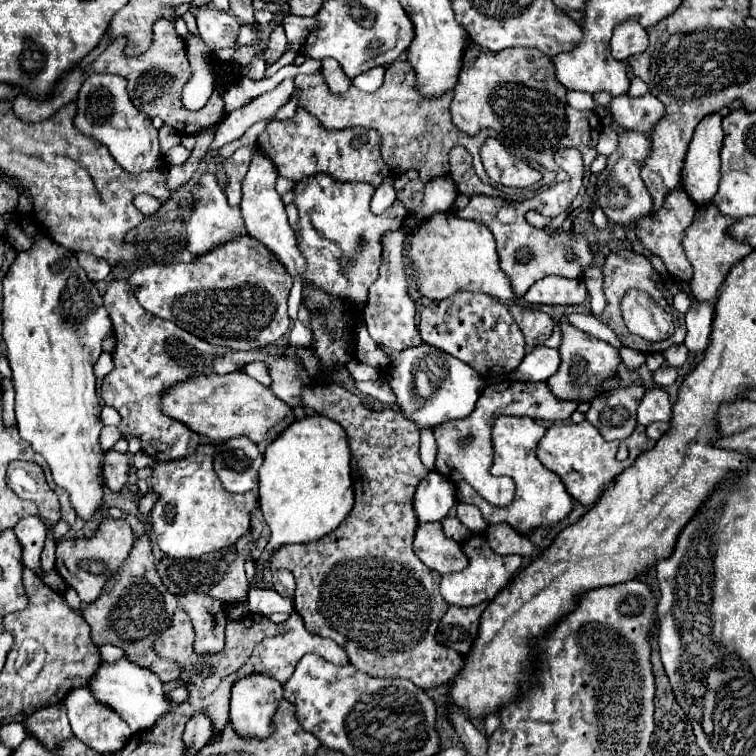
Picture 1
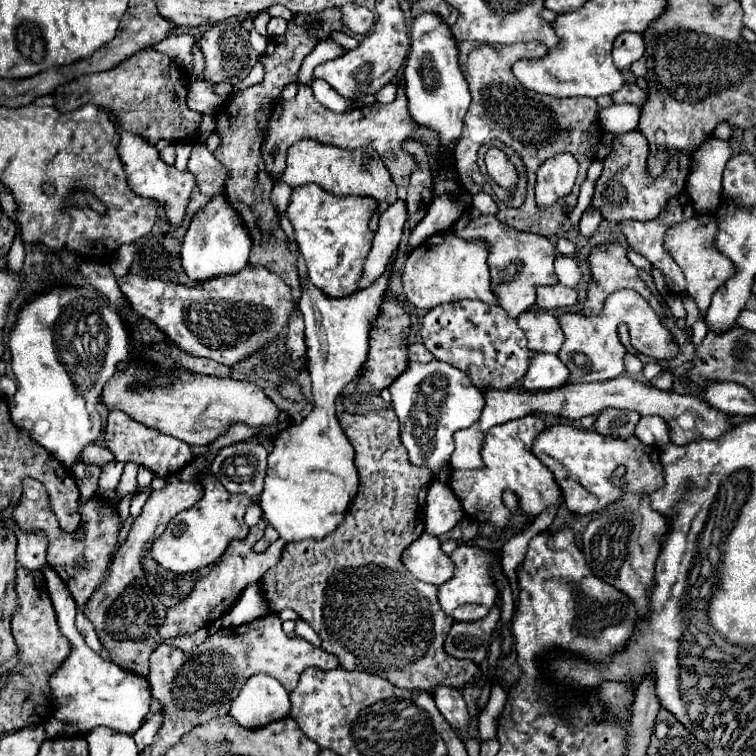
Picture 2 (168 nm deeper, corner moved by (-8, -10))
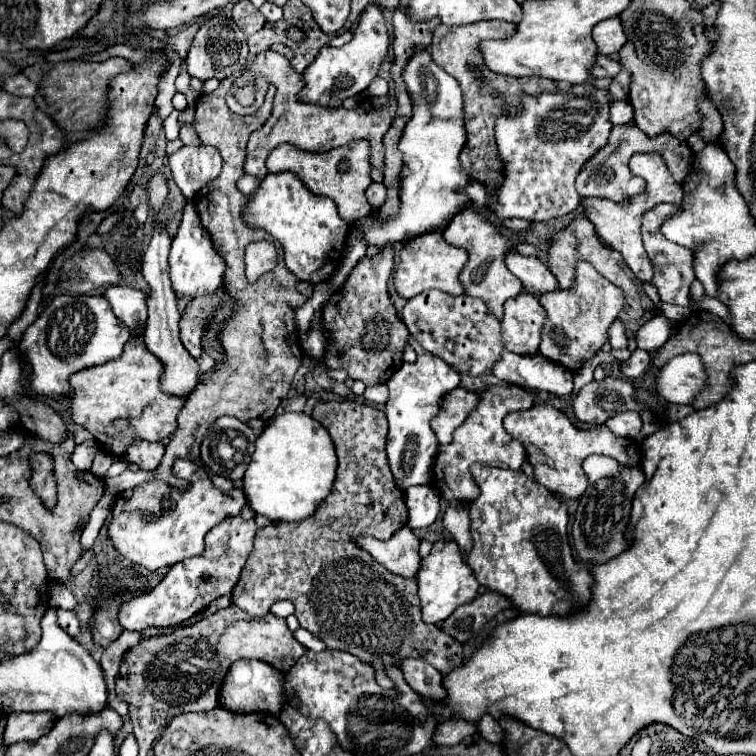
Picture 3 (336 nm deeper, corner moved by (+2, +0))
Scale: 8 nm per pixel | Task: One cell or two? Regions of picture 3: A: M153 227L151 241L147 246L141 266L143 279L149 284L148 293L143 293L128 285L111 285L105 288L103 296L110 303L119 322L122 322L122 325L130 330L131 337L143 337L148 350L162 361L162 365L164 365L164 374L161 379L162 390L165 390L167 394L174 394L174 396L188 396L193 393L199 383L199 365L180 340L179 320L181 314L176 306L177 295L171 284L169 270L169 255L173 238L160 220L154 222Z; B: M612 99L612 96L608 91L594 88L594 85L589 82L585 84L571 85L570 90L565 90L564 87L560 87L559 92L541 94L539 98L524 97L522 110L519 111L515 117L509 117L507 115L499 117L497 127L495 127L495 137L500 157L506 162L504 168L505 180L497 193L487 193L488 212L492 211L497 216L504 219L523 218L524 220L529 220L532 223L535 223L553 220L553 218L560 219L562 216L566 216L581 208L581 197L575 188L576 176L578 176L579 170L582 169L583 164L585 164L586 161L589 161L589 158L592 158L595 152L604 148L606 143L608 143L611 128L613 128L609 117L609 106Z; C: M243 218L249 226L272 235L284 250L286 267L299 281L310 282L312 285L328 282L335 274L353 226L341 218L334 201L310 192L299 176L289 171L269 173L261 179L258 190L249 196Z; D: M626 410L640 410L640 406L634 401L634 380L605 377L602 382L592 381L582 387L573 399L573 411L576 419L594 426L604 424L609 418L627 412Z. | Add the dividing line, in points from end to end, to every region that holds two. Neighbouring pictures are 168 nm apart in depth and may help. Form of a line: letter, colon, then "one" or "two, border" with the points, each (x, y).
A: two, border (148, 293), (146, 295), (147, 319), (143, 336)
B: one
C: one
D: one

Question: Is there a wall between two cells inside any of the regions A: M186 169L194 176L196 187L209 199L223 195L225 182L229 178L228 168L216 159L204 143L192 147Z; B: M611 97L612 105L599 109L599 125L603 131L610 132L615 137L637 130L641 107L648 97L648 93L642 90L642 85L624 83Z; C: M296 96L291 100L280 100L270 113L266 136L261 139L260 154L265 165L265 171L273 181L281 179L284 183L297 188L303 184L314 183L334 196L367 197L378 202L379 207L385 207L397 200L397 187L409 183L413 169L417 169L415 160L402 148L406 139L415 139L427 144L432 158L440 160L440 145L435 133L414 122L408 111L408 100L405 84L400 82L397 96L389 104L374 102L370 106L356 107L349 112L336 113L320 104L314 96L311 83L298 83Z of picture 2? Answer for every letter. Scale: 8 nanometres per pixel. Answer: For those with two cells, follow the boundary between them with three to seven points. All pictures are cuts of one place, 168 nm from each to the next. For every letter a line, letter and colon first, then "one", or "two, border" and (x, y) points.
A: one
B: two, border (613, 103), (628, 102), (640, 107)
C: two, border (281, 178), (286, 151), (300, 139), (315, 139), (350, 150), (372, 148), (397, 186)

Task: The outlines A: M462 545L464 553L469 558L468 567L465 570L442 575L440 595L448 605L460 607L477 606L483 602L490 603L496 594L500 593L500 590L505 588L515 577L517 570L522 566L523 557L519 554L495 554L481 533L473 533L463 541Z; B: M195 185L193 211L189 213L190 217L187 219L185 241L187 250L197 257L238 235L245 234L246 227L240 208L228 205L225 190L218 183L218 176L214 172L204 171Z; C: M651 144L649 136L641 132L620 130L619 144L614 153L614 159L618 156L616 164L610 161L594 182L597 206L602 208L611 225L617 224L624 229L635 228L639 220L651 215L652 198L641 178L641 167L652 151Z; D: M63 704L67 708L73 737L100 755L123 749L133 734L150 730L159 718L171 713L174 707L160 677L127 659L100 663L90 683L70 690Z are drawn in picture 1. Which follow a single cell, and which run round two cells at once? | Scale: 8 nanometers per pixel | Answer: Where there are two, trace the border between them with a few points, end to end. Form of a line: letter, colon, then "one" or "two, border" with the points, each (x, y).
A: one
B: one
C: one
D: two, border (89, 684), (89, 688), (95, 698), (113, 709), (133, 733)

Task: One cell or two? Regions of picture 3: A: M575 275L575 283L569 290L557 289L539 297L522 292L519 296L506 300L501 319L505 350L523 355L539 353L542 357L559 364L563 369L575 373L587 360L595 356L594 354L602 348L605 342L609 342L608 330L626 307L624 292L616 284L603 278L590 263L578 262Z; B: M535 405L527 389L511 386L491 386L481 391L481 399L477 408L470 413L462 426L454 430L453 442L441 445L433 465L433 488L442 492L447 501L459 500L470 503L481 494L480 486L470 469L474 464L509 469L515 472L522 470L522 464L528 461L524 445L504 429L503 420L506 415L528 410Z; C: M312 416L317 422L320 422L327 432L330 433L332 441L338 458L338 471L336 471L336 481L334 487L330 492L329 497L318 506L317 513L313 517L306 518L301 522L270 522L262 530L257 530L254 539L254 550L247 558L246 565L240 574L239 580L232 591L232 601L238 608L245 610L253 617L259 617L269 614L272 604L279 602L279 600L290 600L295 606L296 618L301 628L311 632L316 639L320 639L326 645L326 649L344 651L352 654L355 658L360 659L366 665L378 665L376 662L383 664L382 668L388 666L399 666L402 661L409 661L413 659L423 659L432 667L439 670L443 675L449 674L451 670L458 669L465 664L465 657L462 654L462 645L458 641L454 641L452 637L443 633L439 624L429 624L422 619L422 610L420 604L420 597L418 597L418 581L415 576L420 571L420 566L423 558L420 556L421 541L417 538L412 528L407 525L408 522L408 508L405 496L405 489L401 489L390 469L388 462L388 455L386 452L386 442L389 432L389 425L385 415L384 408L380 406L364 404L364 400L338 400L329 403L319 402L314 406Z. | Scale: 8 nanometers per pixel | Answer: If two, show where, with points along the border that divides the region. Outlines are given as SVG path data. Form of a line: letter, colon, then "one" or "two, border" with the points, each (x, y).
A: two, border (539, 297), (538, 301), (546, 314), (541, 329), (539, 352)
B: one
C: two, border (406, 525), (388, 539), (361, 535), (354, 540), (387, 569), (403, 577), (414, 578)

